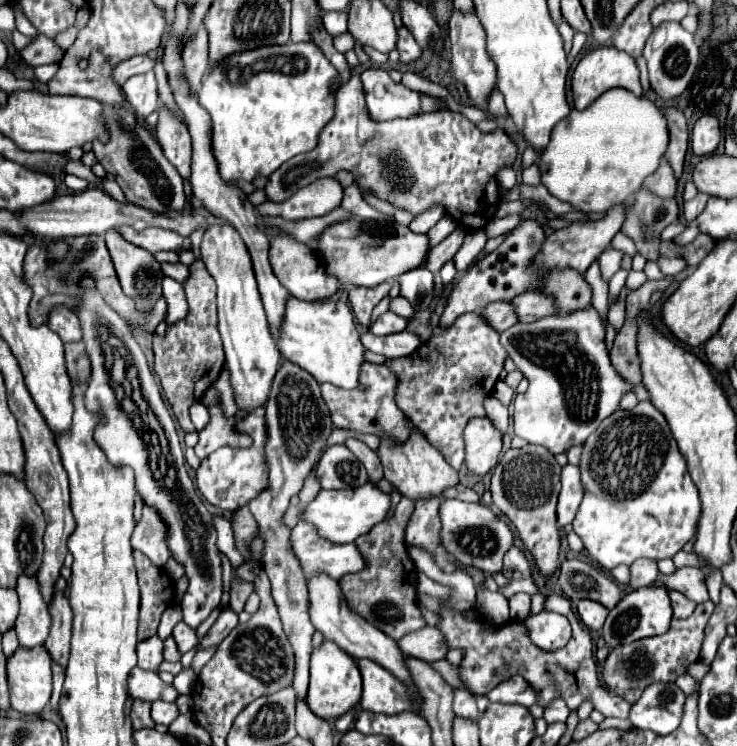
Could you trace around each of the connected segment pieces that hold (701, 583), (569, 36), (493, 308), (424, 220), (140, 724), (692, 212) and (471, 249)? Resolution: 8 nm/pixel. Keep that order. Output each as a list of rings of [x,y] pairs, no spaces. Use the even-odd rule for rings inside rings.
[[[677,568],[673,574],[659,574],[659,580],[665,584],[667,590],[683,592],[693,602],[707,602],[707,586],[705,580],[701,580],[699,568]]]
[[[561,22],[561,24],[559,24],[559,34],[561,34],[563,42],[565,42],[565,52],[569,54],[569,52],[571,52],[571,44],[573,44],[573,34],[575,34],[575,30],[573,30],[567,22]]]
[[[493,302],[493,304],[487,304],[481,310],[481,316],[485,316],[487,324],[491,328],[495,328],[497,332],[503,332],[503,330],[507,330],[509,326],[513,326],[517,322],[517,316],[515,316],[513,306],[509,302]]]
[[[435,204],[433,208],[427,208],[427,212],[423,212],[421,216],[415,216],[415,218],[411,220],[409,228],[411,228],[413,232],[423,234],[423,232],[427,232],[443,214],[445,214],[445,208],[443,208],[441,204]]]
[[[133,700],[133,708],[131,708],[131,722],[133,722],[133,730],[143,730],[143,728],[155,728],[155,722],[149,716],[149,702],[141,702],[141,700]]]
[[[699,192],[693,200],[689,200],[689,202],[683,204],[683,216],[687,218],[687,222],[697,220],[697,216],[703,212],[703,208],[705,208],[705,204],[707,204],[709,198],[711,198],[709,194],[701,194],[701,192]]]
[[[475,230],[475,232],[469,232],[465,236],[465,242],[463,246],[459,248],[459,252],[455,254],[455,266],[457,270],[465,270],[469,264],[473,264],[477,258],[479,258],[479,252],[483,250],[487,238],[485,238],[485,232],[483,230]]]

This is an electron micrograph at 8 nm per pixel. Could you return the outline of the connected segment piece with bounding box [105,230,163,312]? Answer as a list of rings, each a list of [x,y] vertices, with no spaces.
[[[109,230],[105,234],[105,240],[107,240],[107,248],[109,248],[109,254],[111,254],[111,260],[113,260],[113,266],[115,266],[115,272],[117,272],[117,278],[121,282],[123,292],[135,300],[139,312],[151,312],[153,304],[161,298],[161,278],[163,278],[161,264],[145,248],[139,248],[139,246],[125,242],[117,234],[117,230]]]

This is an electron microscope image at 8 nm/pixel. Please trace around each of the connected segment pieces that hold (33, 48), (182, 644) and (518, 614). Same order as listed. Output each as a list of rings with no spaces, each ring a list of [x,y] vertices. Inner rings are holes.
[[[37,34],[35,40],[31,44],[27,44],[21,52],[21,58],[29,64],[29,66],[41,66],[41,64],[51,64],[61,60],[61,50],[59,46],[55,46],[53,40]]]
[[[179,622],[175,628],[173,628],[173,638],[177,642],[177,648],[181,654],[193,650],[197,646],[197,632],[193,628],[189,628],[185,622]]]
[[[513,594],[509,598],[511,618],[513,620],[525,620],[529,616],[529,604],[531,604],[531,596],[529,594]]]

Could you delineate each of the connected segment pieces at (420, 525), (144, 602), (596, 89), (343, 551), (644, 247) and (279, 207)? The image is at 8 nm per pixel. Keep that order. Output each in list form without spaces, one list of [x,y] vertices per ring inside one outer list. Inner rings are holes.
[[[435,496],[429,498],[429,500],[417,500],[413,502],[415,504],[415,510],[409,518],[409,524],[405,526],[405,540],[409,544],[415,544],[415,546],[423,546],[425,550],[429,550],[431,554],[435,554],[437,558],[437,564],[445,570],[445,572],[451,572],[455,562],[439,544],[439,516],[437,516],[437,510],[439,510],[439,504],[441,500],[437,500]]]
[[[135,552],[135,568],[141,588],[141,612],[139,612],[139,628],[137,638],[145,640],[157,634],[157,626],[161,614],[167,604],[173,604],[173,582],[165,578],[165,572],[149,562],[149,558],[141,552]]]
[[[603,46],[603,48],[597,48],[589,54],[585,54],[581,58],[581,62],[577,64],[575,72],[573,72],[573,78],[571,78],[571,90],[573,90],[573,104],[577,110],[583,110],[587,108],[593,100],[597,100],[605,90],[609,88],[615,88],[615,86],[621,86],[621,88],[627,88],[631,90],[633,94],[641,94],[641,84],[639,84],[639,68],[635,64],[635,60],[617,50],[615,46]]]
[[[299,522],[291,530],[289,540],[293,554],[303,568],[305,580],[311,580],[319,574],[327,574],[339,580],[343,574],[359,572],[365,568],[365,562],[355,544],[331,544],[319,538],[313,526],[307,522]]]
[[[641,190],[633,196],[633,206],[627,212],[621,232],[635,242],[641,256],[654,261],[659,258],[661,233],[677,220],[677,214],[679,206],[675,198],[661,200],[651,192]]]
[[[321,178],[313,184],[301,188],[295,196],[289,200],[275,204],[275,202],[263,202],[255,206],[257,214],[279,214],[285,220],[301,220],[301,218],[315,218],[325,216],[337,206],[341,206],[343,200],[343,186],[335,178]]]

